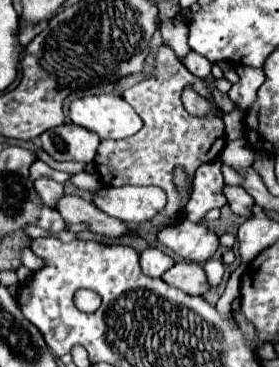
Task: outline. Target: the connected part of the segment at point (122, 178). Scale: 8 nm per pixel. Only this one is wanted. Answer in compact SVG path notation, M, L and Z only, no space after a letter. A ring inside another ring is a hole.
M161 46L155 56L155 68L153 74L147 80L141 80L139 84L125 90L121 96L131 108L139 114L143 120L143 128L129 138L123 140L101 140L97 152L95 152L95 166L101 176L103 184L109 186L159 186L167 194L167 206L163 212L159 212L151 224L155 228L161 228L167 224L167 220L179 220L183 216L183 208L191 196L193 188L193 176L195 170L201 164L213 162L219 158L223 146L225 146L225 124L222 115L213 116L189 116L189 112L183 108L181 92L183 88L193 86L193 90L203 98L214 103L214 99L207 88L207 83L197 76L193 76L175 56L175 52L169 46ZM175 168L183 168L187 174L187 190L179 190L173 182Z

